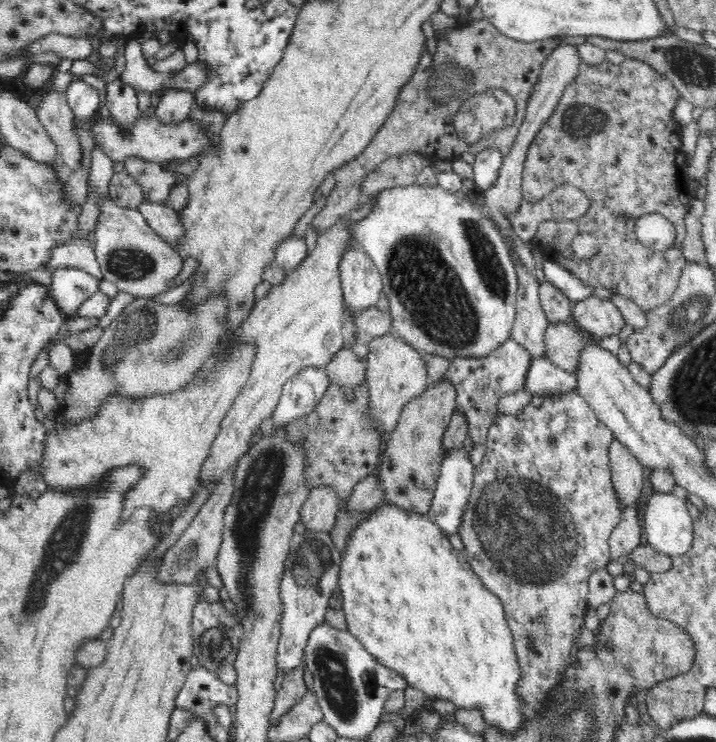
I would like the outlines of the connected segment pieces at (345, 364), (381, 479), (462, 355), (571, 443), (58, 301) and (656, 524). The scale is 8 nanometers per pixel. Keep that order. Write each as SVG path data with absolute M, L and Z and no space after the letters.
M341 349L324 368L330 383L346 389L358 388L365 384L367 361L356 350Z
M445 380L438 381L429 385L422 396L418 396L416 400L410 402L410 405L402 409L396 426L384 438L379 452L379 463L373 473L375 480L378 481L383 505L418 515L426 515L429 511L444 456L441 449L442 435L454 414L454 397L453 386L447 384Z
M417 181L413 183L396 183L389 187L382 187L377 190L372 198L358 203L358 208L366 206L365 203L370 204L366 214L362 214L358 220L348 220L346 222L348 239L364 249L376 263L376 267L379 269L383 279L384 296L386 296L389 304L388 313L391 316L392 331L395 335L398 334L400 341L406 343L410 349L413 349L418 354L442 357L450 360L450 362L456 359L486 359L500 351L512 339L512 328L517 313L516 302L521 283L519 282L516 263L512 259L506 239L492 219L488 217L486 210L480 204L461 198L457 193L443 190L438 184L423 185Z
M572 392L572 394L562 394L562 396L538 394L534 398L534 402L516 414L498 413L493 418L487 428L486 450L484 450L482 462L475 468L473 490L466 508L464 522L460 526L459 535L468 548L468 554L465 556L470 561L474 572L480 576L490 591L502 598L502 604L506 609L506 618L514 635L516 652L520 657L520 665L524 669L524 680L520 684L527 703L527 716L539 723L539 726L542 726L542 721L554 714L555 703L561 700L558 698L559 692L561 692L562 686L565 686L566 689L570 670L574 670L574 654L576 654L576 646L582 640L585 614L589 608L590 576L596 570L605 568L611 559L609 534L622 514L619 512L617 502L615 502L609 471L610 448L615 439L612 430L595 415L590 405L578 393Z
M65 267L51 275L51 300L58 310L67 317L76 317L82 306L100 289L88 272L74 267Z
M655 492L648 496L644 512L642 512L642 527L644 540L652 548L662 554L672 557L686 552L691 545L693 537L692 516L686 509L685 501L672 494L672 492Z

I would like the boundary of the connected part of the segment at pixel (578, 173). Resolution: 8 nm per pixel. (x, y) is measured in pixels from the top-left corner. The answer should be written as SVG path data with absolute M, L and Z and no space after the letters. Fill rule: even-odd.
M626 59L620 65L614 65L605 60L595 67L580 63L577 75L564 89L557 108L532 142L520 182L521 194L529 201L560 186L574 186L587 198L588 211L582 216L559 221L544 220L534 230L532 241L537 244L540 258L558 263L586 284L603 284L612 292L635 301L644 312L669 302L686 264L681 252L682 239L686 234L685 219L694 195L688 190L687 157L680 141L682 126L676 122L673 113L679 99L675 86L643 62ZM652 211L666 216L675 225L677 238L670 250L657 252L638 243L633 232L633 220ZM621 212L626 215L626 220L617 218ZM577 230L596 236L601 252L593 261L578 261L570 254L568 243Z

